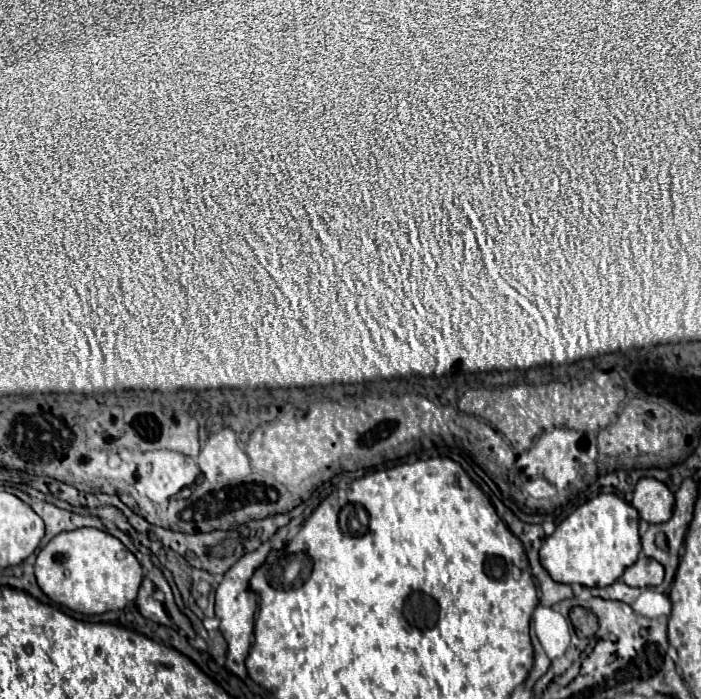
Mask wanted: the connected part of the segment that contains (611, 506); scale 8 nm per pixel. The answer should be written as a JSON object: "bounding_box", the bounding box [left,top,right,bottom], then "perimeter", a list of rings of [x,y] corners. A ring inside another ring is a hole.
{"bounding_box":[540,494,642,588],"perimeter":[[[600,494],[578,506],[560,526],[548,536],[540,548],[542,566],[550,578],[560,584],[580,584],[588,588],[606,588],[614,584],[622,572],[638,560],[642,550],[638,534],[638,512],[632,504],[616,494]]]}

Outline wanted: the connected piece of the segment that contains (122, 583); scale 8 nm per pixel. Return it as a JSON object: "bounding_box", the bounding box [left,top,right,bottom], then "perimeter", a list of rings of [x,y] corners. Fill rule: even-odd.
{"bounding_box":[34,526,142,616],"perimeter":[[[88,526],[54,536],[40,550],[34,570],[38,586],[50,600],[88,616],[124,608],[136,598],[142,582],[138,558],[112,534]]]}

